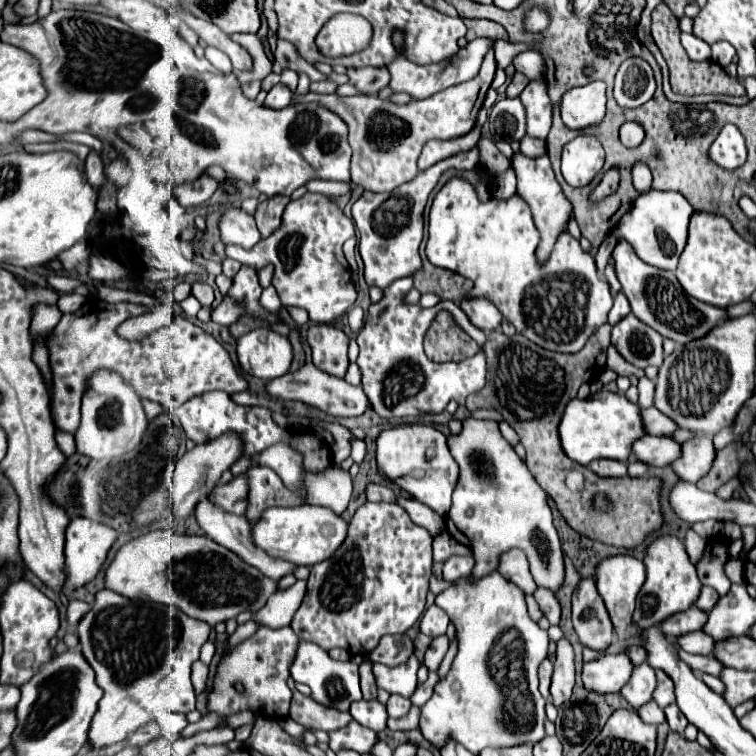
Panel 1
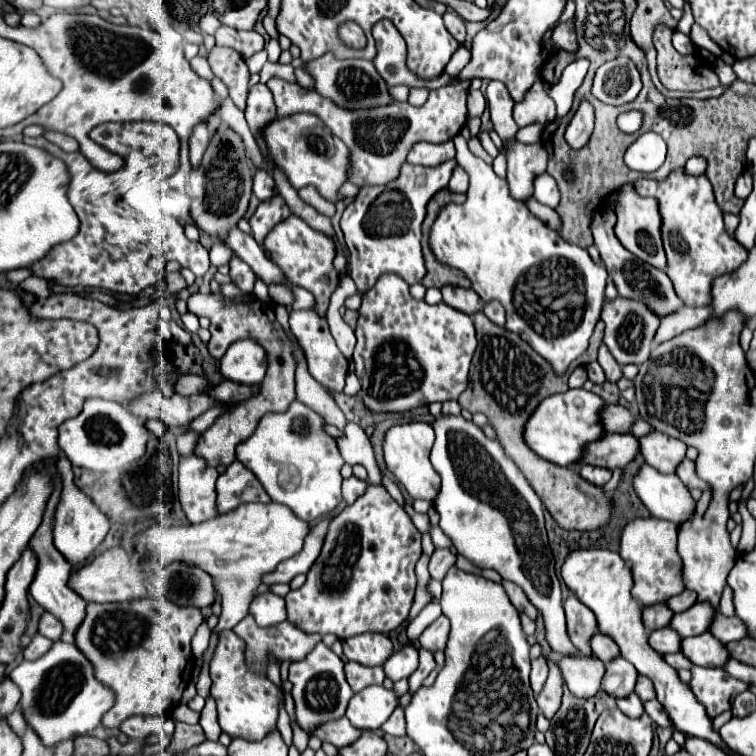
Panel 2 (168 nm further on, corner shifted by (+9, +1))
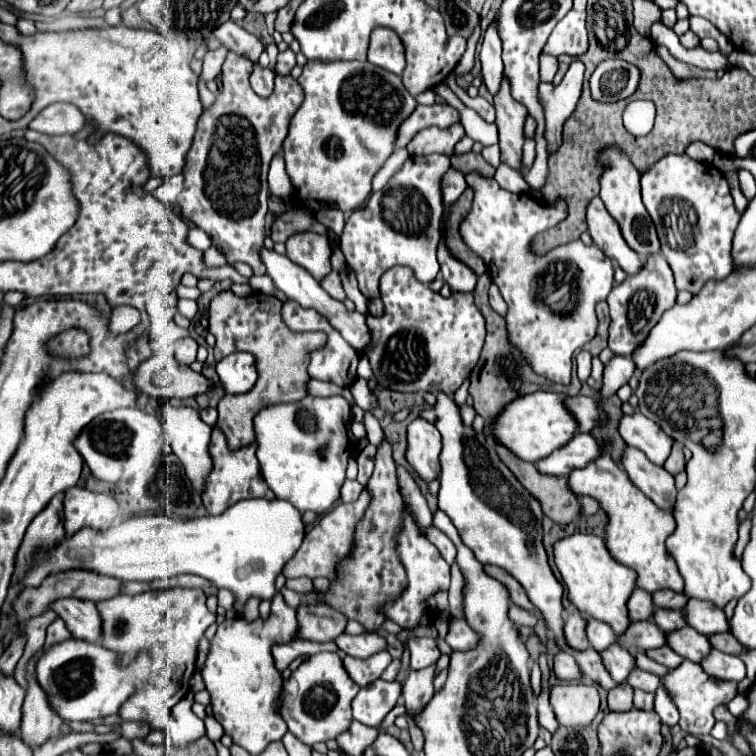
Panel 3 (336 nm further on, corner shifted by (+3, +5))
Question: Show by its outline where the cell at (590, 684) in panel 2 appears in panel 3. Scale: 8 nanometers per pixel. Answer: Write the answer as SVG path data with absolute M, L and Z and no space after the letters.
M557 652L553 656L553 674L559 680L579 680L581 678L581 672L579 672L575 658L567 652Z

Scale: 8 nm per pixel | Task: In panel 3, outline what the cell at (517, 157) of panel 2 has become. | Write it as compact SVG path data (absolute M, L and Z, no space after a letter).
M503 76L499 94L493 96L493 106L497 112L495 124L499 130L501 162L521 170L521 148L523 148L523 124L527 118L527 108L511 96L511 86L507 76Z

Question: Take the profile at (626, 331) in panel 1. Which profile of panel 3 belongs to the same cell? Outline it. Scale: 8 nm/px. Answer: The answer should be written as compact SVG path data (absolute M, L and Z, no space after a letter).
M651 254L643 260L643 268L639 274L627 276L621 284L613 286L607 296L607 304L611 310L611 326L609 326L609 350L613 354L629 356L651 332L651 328L659 322L661 314L669 310L677 300L677 288L673 284L673 274L667 260L661 254Z

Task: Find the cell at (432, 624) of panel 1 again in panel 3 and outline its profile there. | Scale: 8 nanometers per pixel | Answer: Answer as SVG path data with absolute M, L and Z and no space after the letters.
M453 618L451 620L451 630L445 638L453 650L473 650L479 644L479 634L475 634L471 630L471 626L467 626L465 620Z

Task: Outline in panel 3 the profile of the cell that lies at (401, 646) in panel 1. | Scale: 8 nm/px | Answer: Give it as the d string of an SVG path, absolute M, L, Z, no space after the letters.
M367 632L361 636L351 636L351 634L341 634L339 638L333 640L339 650L343 650L349 656L355 658L369 658L377 650L385 648L385 640L377 632Z

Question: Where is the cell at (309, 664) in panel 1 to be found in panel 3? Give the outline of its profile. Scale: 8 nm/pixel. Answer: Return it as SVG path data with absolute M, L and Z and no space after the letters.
M319 652L311 656L291 674L291 678L299 688L295 702L279 702L279 714L283 716L291 734L295 734L307 746L313 746L315 742L337 738L337 734L351 726L351 700L359 692L359 686L347 678L347 670L343 670L343 662L335 652Z

